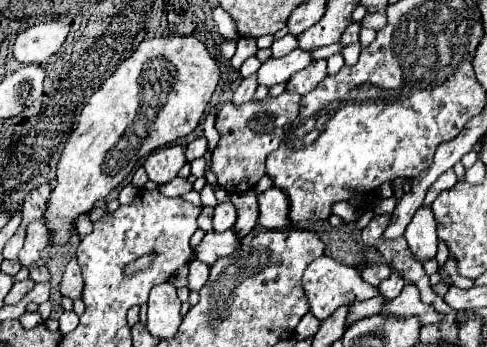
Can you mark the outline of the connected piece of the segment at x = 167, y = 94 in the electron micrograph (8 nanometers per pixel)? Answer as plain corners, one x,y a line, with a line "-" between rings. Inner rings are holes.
194,36
152,38
144,40
136,52
126,58
116,72
84,104
78,126
70,134
62,158
58,162
56,188
50,194
46,210
46,226
52,230
54,244
64,244
78,214
94,208
94,202
104,200
136,166
136,162
156,148
188,136
200,122
210,98
220,80
220,67
210,56
208,48

